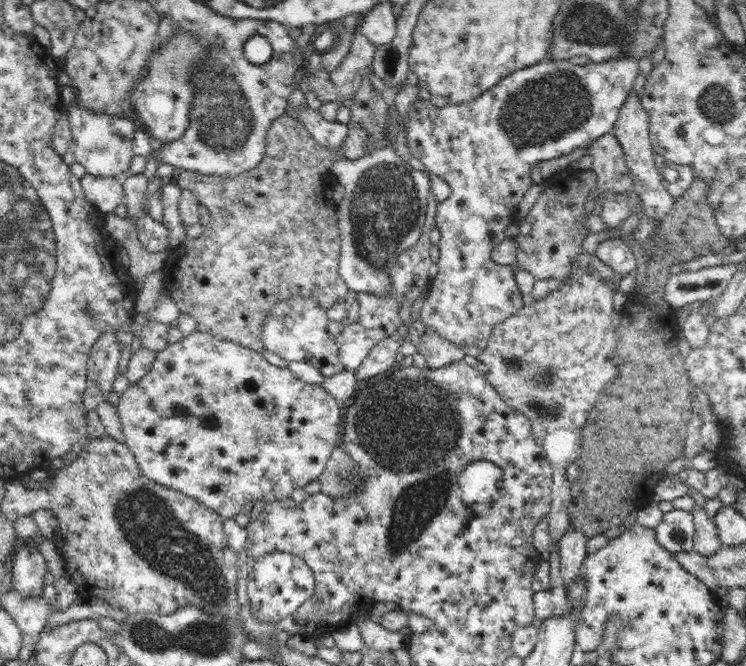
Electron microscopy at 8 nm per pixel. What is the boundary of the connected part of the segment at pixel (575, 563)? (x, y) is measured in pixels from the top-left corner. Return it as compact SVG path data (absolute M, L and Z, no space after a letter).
M570 526L566 535L561 537L557 550L560 555L561 577L564 579L565 590L581 576L581 567L588 555L587 539L582 531Z

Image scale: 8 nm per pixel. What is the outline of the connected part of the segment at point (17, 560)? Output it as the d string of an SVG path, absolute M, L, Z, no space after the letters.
M22 542L14 552L13 589L24 598L40 598L44 594L44 577L48 572L46 560L38 547Z

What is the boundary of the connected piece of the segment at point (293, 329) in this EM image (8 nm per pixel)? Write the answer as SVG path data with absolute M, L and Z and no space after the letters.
M294 296L281 302L273 309L270 316L266 316L262 324L262 343L264 348L270 350L289 362L306 361L313 364L325 378L342 372L345 366L339 359L337 337L329 331L330 320L313 298Z

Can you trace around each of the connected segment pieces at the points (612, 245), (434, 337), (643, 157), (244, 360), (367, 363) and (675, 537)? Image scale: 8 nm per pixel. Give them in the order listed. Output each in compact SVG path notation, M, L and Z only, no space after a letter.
M626 237L607 238L600 242L594 259L597 263L610 264L618 274L628 274L636 268L636 259Z
M426 328L424 334L420 336L417 350L422 356L425 356L430 368L440 368L444 364L463 360L465 356L458 346L448 342L429 328Z
M635 91L630 94L629 100L626 100L620 108L618 120L616 120L612 133L620 141L625 160L633 178L632 191L637 194L641 202L641 209L648 218L659 223L664 216L670 213L674 206L674 196L670 195L668 187L663 184L662 175L658 169L655 169L653 144L650 142L649 135L649 116L642 108L641 100L636 97Z
M191 332L182 340L168 344L157 352L151 369L142 376L142 380L129 384L120 395L118 402L119 419L124 433L124 440L130 452L135 456L139 469L150 480L160 486L172 488L186 497L196 498L206 509L218 513L223 521L236 517L248 504L263 500L274 503L291 496L296 488L305 487L312 480L319 480L324 472L332 450L341 443L340 422L344 409L335 398L321 385L315 386L302 382L288 367L280 368L266 361L261 352L256 352L245 344L233 340L218 338L211 332Z
M399 332L380 340L369 352L368 356L361 362L356 370L357 382L369 382L384 374L386 370L394 368L396 364L396 354L404 339L400 338Z
M670 510L654 528L657 542L670 552L690 552L695 546L693 515L686 510Z

